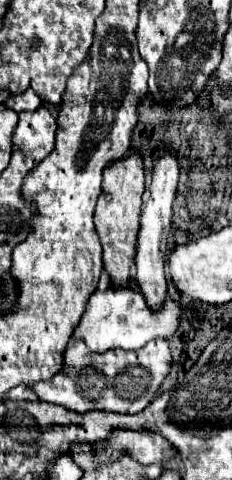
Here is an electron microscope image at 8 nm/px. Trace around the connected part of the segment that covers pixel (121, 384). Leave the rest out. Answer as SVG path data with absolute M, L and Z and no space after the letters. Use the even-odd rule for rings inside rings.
M152 339L138 351L110 349L106 353L90 353L82 341L74 341L64 349L64 365L50 381L38 381L34 385L34 395L40 401L62 405L76 413L86 411L114 411L114 413L140 413L150 399L156 395L160 383L170 371L170 349L166 339ZM146 373L148 379L146 381Z

